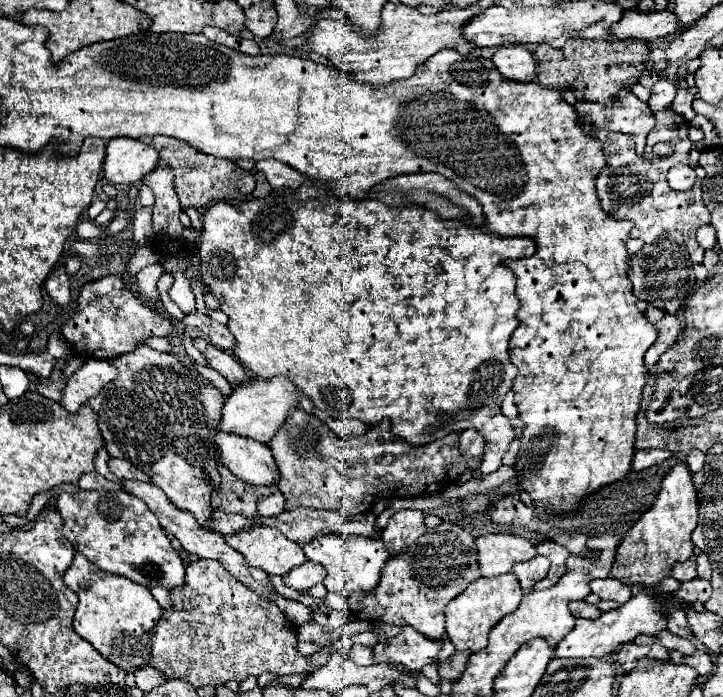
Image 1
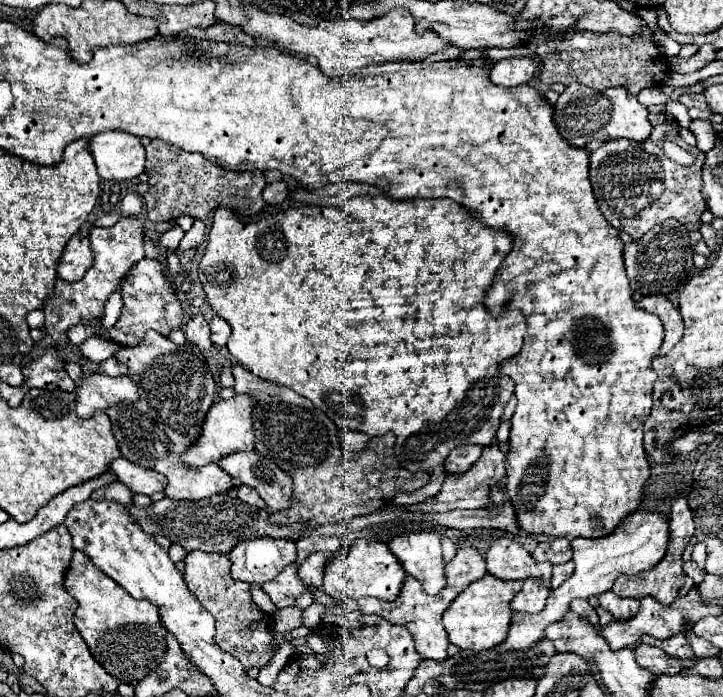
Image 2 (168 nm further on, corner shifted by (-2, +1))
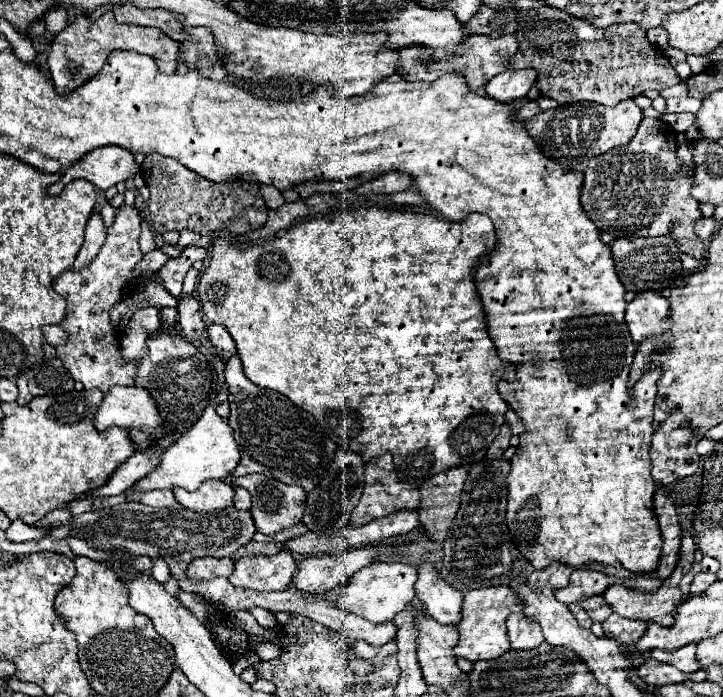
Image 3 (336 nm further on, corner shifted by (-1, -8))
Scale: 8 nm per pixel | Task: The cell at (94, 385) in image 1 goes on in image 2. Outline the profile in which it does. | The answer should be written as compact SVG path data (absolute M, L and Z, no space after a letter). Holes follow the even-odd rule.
M84 375L82 383L76 387L76 415L90 419L96 411L106 411L108 407L126 401L136 403L138 389L128 375L108 377L108 375Z

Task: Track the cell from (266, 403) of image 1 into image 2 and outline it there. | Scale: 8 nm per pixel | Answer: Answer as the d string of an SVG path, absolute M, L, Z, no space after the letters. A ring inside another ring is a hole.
M234 395L232 399L220 399L216 403L212 403L212 407L208 409L208 415L202 423L202 433L196 439L196 443L192 443L188 447L188 451L184 451L182 463L186 463L188 467L202 467L214 461L220 461L224 455L236 453L236 451L250 451L254 447L254 433L252 433L252 405L254 399L250 395Z

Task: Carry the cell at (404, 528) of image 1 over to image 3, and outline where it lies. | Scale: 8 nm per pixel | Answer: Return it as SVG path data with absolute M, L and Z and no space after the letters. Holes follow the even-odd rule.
M421 562L417 566L417 582L415 582L417 600L427 608L427 612L441 624L457 624L463 594L451 588L441 572L433 566L433 562Z

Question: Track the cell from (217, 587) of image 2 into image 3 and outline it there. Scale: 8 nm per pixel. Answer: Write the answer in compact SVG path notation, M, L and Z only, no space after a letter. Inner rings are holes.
M199 558L193 560L187 568L187 578L191 582L199 582L199 580L213 580L219 576L231 576L233 572L233 560L215 560L215 558Z

